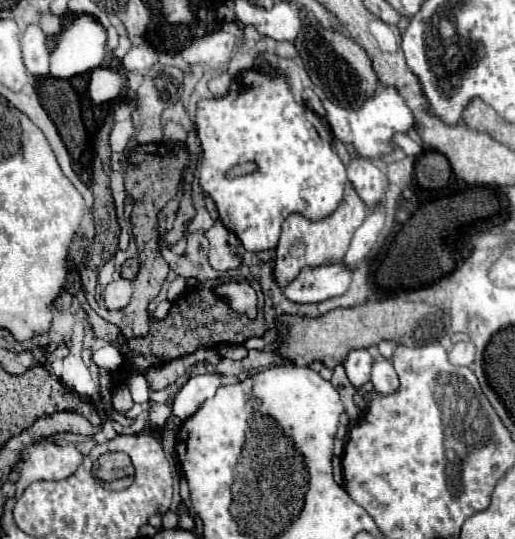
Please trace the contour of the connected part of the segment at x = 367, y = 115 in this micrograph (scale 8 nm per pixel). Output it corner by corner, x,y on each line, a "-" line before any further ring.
384,87
378,95
368,97
356,111
334,105
328,99
324,101
324,109
326,109
326,119
330,123
334,137
344,143
352,143
358,149
358,153
362,153
364,157
370,157
370,159
378,159
378,157
390,153
394,147
392,135
406,133
408,129
414,127
414,117
410,113
410,109
404,105
402,97
392,87

